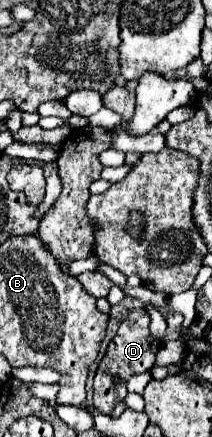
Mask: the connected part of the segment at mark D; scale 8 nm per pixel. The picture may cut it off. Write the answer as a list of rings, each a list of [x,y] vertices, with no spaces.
[[[144,308],[132,310],[130,316],[120,324],[114,340],[108,344],[106,356],[102,358],[102,362],[96,370],[96,376],[94,376],[94,406],[102,414],[112,414],[114,406],[126,398],[126,394],[128,394],[126,384],[128,384],[130,376],[146,372],[154,366],[160,344],[150,336],[148,324],[150,324],[150,314]]]

